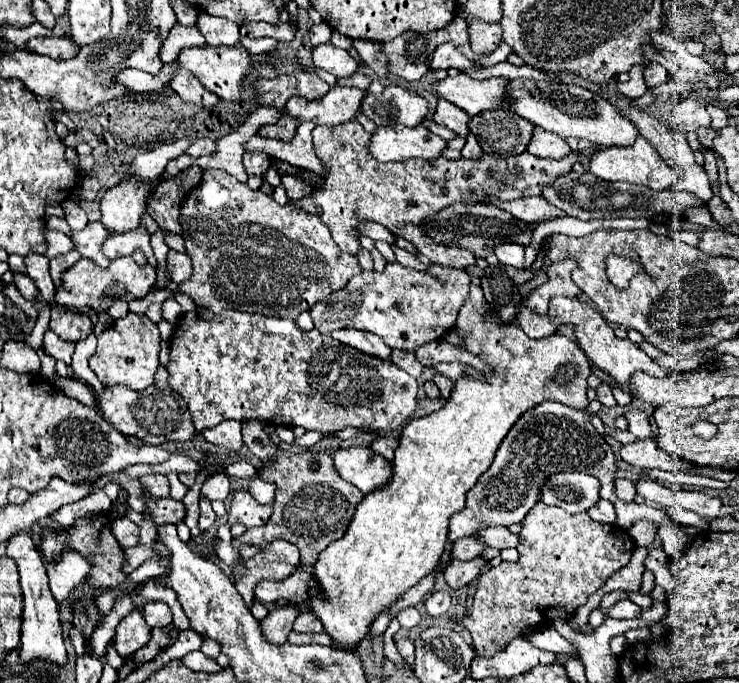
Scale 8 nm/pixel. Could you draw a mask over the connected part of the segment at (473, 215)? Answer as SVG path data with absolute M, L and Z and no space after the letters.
M451 204L439 210L435 216L423 220L423 230L427 236L431 236L437 244L445 246L457 246L471 250L477 258L487 258L491 254L491 246L497 246L499 242L519 242L523 246L531 244L531 228L529 224L513 218L511 214L487 206L487 204Z

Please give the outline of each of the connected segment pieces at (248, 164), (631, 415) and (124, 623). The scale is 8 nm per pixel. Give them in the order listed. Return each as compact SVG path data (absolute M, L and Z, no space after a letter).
M245 152L243 154L243 166L249 176L263 176L263 172L271 166L271 158L263 152Z
M629 410L629 412L625 412L625 418L627 418L629 432L633 432L639 440L655 438L655 434L651 430L651 424L649 424L649 418L643 410Z
M133 610L129 616L125 616L119 622L113 644L115 644L115 650L119 652L119 656L127 658L127 656L135 654L139 648L143 648L149 642L149 638L151 638L151 628L143 620L141 612Z

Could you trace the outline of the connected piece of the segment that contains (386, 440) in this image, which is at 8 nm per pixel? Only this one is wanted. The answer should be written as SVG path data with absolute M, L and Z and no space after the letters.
M379 436L379 438L375 438L373 440L373 444L371 444L371 448L377 452L377 454L381 454L385 460L393 460L393 454L395 454L395 450L397 450L397 440L395 438L391 438L391 436Z

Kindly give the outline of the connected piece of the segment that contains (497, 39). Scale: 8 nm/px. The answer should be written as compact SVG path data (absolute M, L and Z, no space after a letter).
M463 4L457 6L455 18L463 18L467 22L469 42L471 42L471 50L475 54L491 54L501 44L501 34L503 32L501 32L499 24L489 24L485 20L469 20Z

